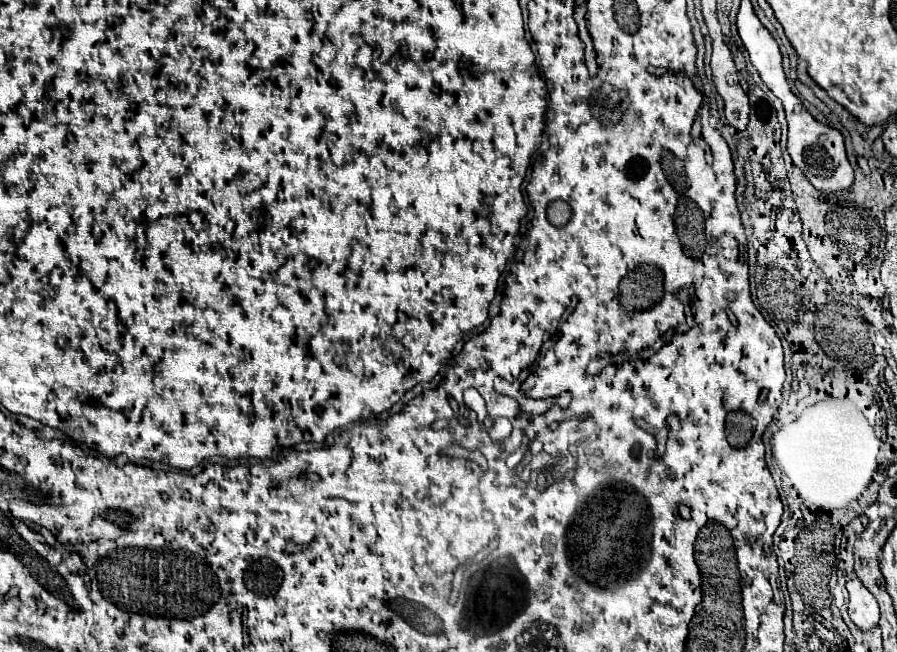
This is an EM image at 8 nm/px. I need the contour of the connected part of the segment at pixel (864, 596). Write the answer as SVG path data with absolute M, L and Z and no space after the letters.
M858 579L848 581L846 589L850 593L848 615L854 621L854 625L862 631L876 627L878 619L880 619L880 611L878 611L878 603L876 603L874 595Z

